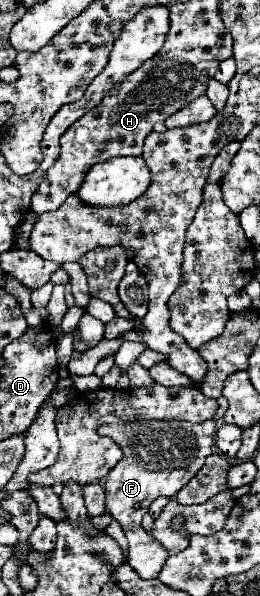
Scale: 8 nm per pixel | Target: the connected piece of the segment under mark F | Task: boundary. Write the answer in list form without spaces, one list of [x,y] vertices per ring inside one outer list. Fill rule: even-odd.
[[[103,416],[99,424],[99,432],[103,436],[111,436],[123,450],[123,460],[109,472],[105,482],[107,512],[119,520],[129,540],[127,564],[143,580],[155,580],[169,552],[163,550],[163,546],[147,530],[143,530],[141,518],[155,498],[175,496],[195,476],[195,472],[199,472],[199,468],[205,464],[205,458],[213,452],[217,424],[215,420],[205,420],[199,424],[179,420],[125,422],[115,416]]]

